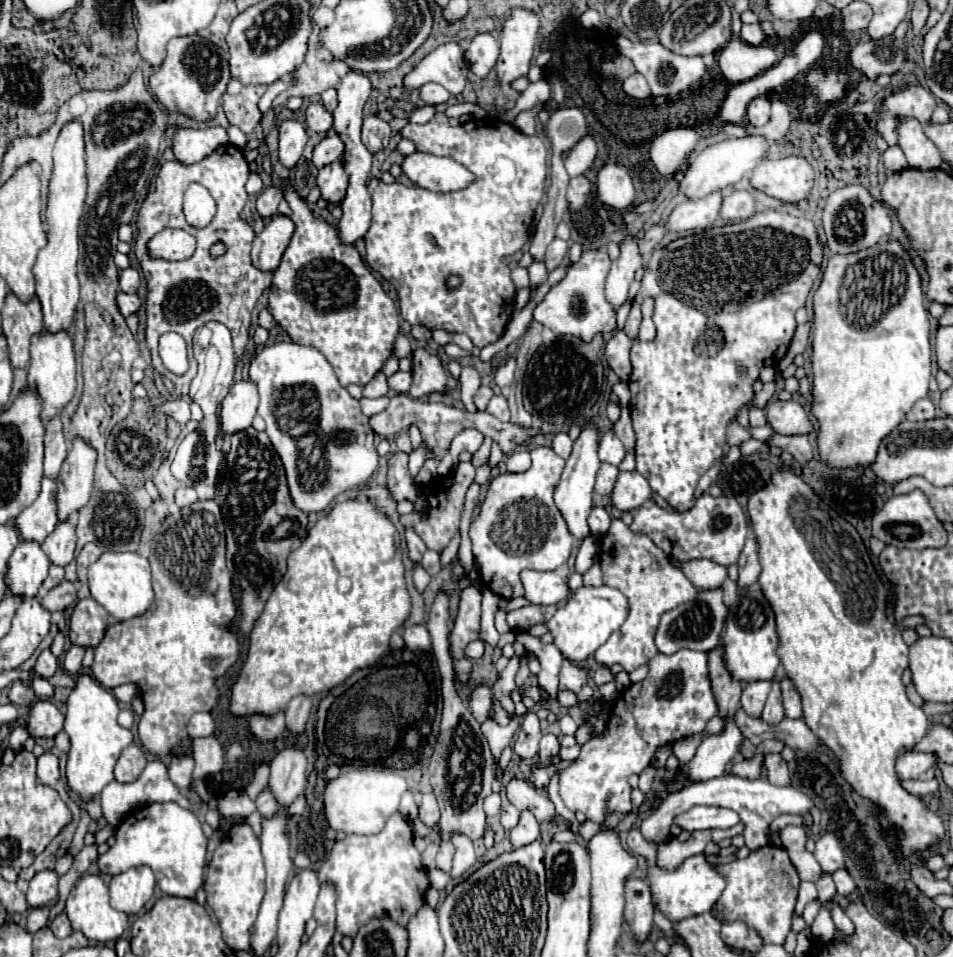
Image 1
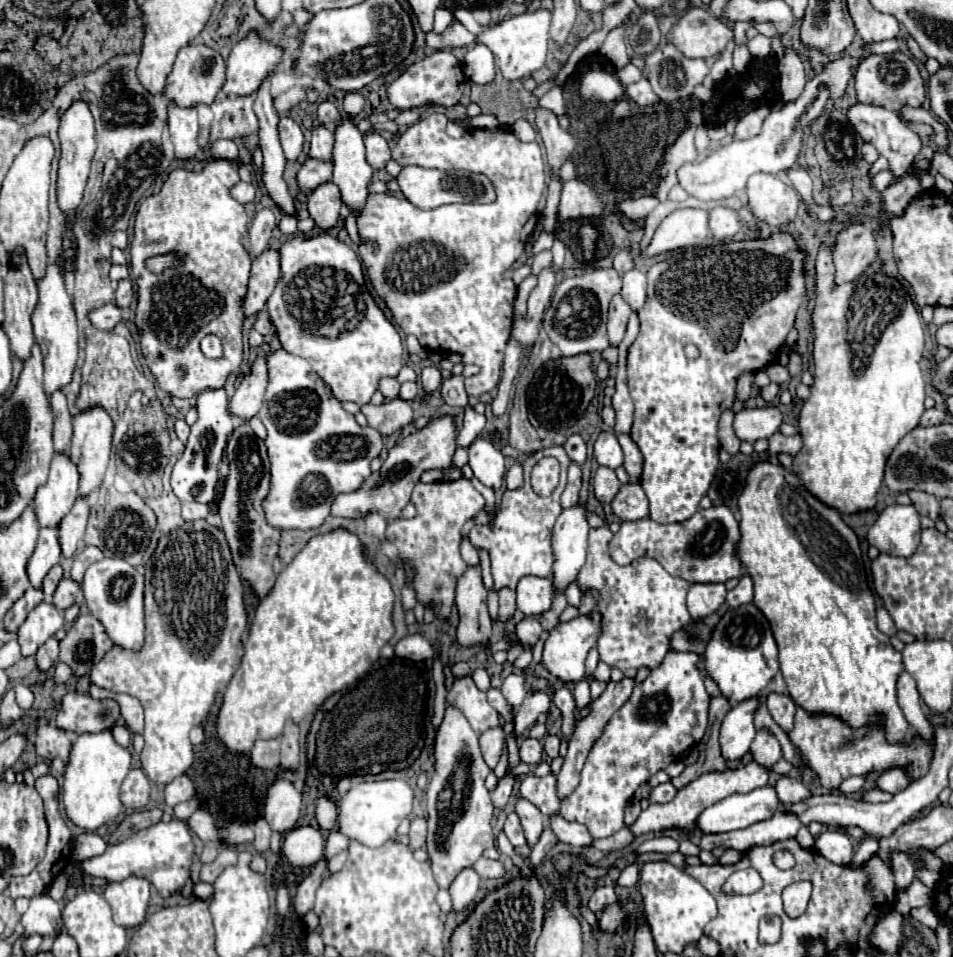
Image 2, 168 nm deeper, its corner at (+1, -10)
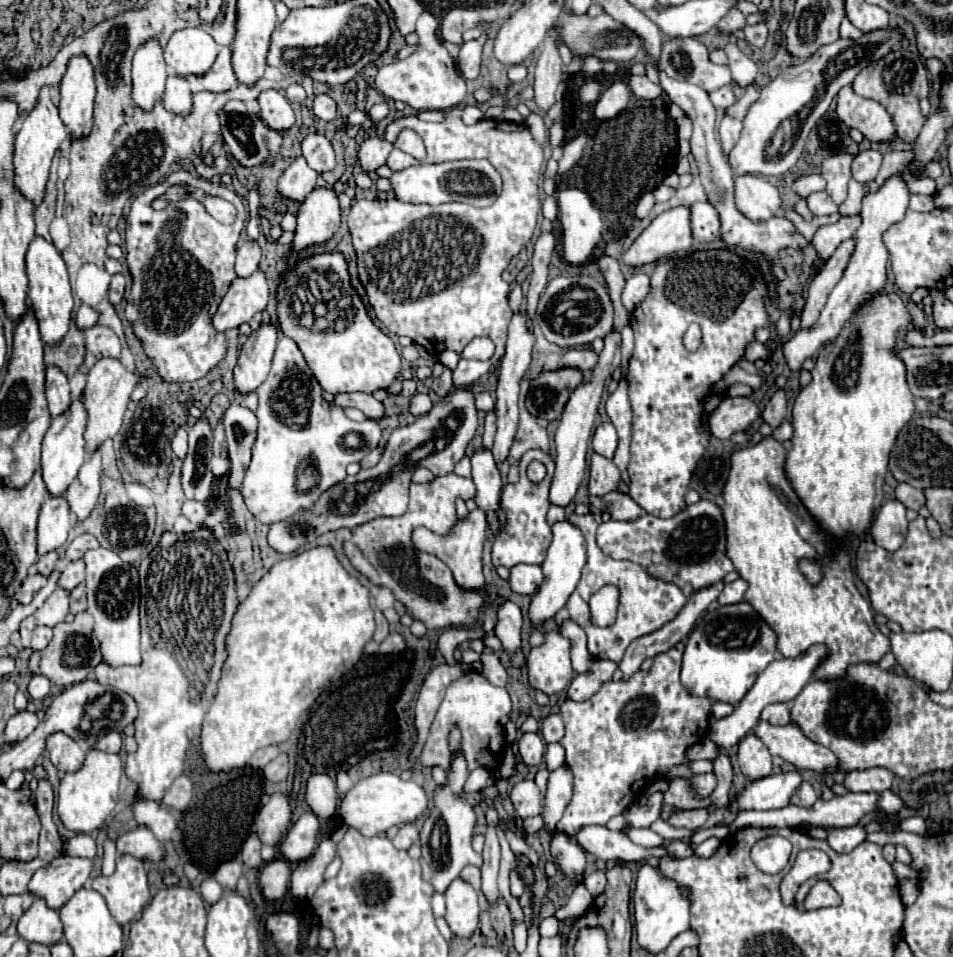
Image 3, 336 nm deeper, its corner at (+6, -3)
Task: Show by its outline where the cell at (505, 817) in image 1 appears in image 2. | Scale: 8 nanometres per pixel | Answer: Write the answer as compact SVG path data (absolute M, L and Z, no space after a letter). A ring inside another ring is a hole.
M509 813L507 819L505 819L505 825L503 825L503 831L507 835L507 839L511 841L513 847L521 847L525 845L525 837L523 837L523 829L521 829L521 823L519 823L519 817L515 813Z

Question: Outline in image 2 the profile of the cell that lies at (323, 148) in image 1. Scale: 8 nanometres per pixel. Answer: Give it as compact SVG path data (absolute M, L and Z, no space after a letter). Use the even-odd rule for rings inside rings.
M307 159L297 173L297 181L301 189L315 189L317 185L331 181L333 173L333 163L331 161L321 161L321 159Z

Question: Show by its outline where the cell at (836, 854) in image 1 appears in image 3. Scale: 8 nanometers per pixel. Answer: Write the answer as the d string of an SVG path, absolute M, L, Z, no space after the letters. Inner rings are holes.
M860 824L848 826L848 828L828 830L828 842L836 852L852 852L864 840L866 840L866 830Z

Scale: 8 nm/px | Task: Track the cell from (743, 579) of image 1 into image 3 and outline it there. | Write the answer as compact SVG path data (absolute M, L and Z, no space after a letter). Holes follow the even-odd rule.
M738 578L738 580L734 580L734 582L730 582L730 584L724 586L724 590L722 590L720 596L718 596L718 602L720 602L722 606L724 606L724 604L742 602L746 588L748 588L748 582L742 580L742 578Z

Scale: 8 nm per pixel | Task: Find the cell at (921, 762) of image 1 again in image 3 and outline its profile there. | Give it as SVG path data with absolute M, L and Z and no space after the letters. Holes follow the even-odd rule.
M868 768L868 770L852 770L844 778L844 788L848 792L884 792L892 786L894 774L884 768Z

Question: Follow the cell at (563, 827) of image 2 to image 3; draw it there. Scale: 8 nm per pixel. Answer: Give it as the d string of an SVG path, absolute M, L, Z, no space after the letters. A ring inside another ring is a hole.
M586 826L576 834L574 838L586 852L594 854L596 858L608 862L620 862L620 864L630 864L630 862L640 862L646 856L664 856L666 848L656 846L656 848L644 848L634 844L622 830L608 830L606 826Z

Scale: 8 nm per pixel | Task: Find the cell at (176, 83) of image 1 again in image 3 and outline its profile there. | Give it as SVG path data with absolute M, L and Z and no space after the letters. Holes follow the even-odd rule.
M202 28L176 30L164 48L166 64L176 74L206 74L216 60L218 44Z

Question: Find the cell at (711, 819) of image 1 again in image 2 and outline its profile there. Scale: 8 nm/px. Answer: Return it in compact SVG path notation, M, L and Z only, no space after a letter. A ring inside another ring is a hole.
M767 785L745 795L729 795L727 799L707 807L697 817L695 825L701 833L727 833L769 819L777 805L777 795L773 793L773 787Z

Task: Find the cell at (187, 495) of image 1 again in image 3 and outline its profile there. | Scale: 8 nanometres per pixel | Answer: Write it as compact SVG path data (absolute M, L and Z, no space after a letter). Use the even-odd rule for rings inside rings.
M186 500L182 505L183 515L194 525L202 525L206 514L208 514L208 509L205 503Z

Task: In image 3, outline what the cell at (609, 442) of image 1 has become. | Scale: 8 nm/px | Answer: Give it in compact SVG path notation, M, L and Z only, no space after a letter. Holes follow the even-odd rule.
M604 422L594 430L592 436L592 448L596 454L602 454L606 458L612 458L618 446L618 436L616 436L616 428L612 426L612 422Z

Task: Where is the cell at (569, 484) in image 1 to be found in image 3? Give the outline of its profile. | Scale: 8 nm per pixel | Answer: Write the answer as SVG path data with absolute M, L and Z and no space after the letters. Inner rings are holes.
M556 522L552 526L552 534L554 534L554 540L546 552L546 560L542 562L544 582L538 588L538 592L532 596L532 602L528 608L528 618L530 618L532 626L544 624L546 620L554 618L558 610L564 608L564 604L572 596L572 592L580 580L582 568L586 564L586 540L580 534L580 530L576 530L570 522Z

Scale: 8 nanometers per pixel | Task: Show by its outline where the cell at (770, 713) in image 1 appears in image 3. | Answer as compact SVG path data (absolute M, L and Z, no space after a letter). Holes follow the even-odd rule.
M748 734L740 740L738 766L750 782L772 774L772 756L768 748L760 742L760 738L756 738L754 734Z

